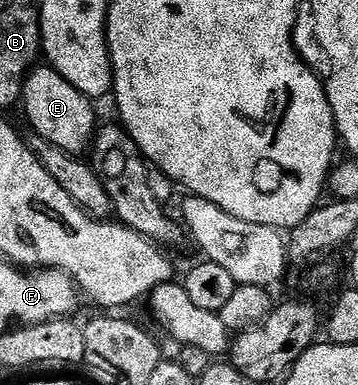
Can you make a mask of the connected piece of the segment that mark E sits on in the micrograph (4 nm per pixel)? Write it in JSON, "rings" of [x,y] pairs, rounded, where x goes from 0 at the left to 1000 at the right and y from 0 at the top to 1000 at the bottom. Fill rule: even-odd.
{"rings":[[[106,171],[70,205],[67,281],[84,327],[103,340],[112,361],[151,374],[184,400],[237,400],[251,392],[277,340],[263,262],[209,234],[209,223],[198,223],[198,213],[187,213],[187,203],[168,197],[142,171]]]}

